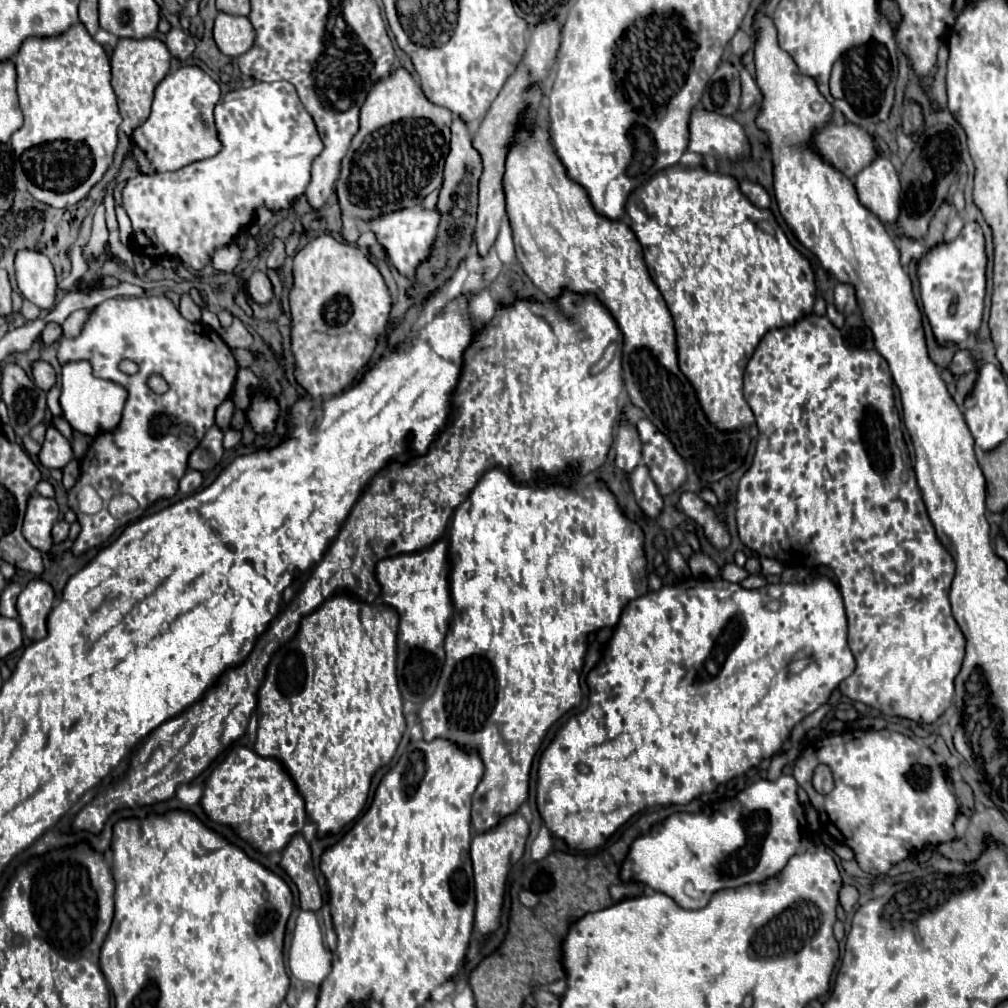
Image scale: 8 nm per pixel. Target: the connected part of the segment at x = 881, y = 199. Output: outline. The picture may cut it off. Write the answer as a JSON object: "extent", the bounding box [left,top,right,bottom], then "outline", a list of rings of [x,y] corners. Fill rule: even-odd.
{"extent":[855,156,901,224],"outline":[[[877,156],[871,166],[855,176],[855,188],[861,204],[879,216],[883,224],[899,220],[901,184],[891,160]]]}

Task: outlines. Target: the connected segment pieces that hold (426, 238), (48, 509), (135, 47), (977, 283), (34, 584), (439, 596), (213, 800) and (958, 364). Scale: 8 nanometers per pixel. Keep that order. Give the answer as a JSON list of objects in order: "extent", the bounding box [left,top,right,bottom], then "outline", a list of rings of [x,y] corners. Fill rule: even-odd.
[{"extent":[369,206,439,278],"outline":[[[423,206],[407,208],[401,212],[391,212],[391,214],[385,214],[369,222],[369,228],[377,234],[379,244],[385,246],[393,266],[407,278],[413,278],[419,262],[423,262],[423,258],[431,254],[437,226],[439,226],[439,214],[435,214],[435,210],[425,210]]]},{"extent":[23,494,57,552],"outline":[[[33,494],[27,502],[27,512],[23,520],[23,536],[25,540],[41,550],[49,552],[53,546],[51,540],[51,528],[57,520],[57,502],[53,498],[45,498],[39,494]]]},{"extent":[111,38,171,134],"outline":[[[121,38],[111,54],[111,86],[119,100],[119,112],[123,116],[121,130],[131,134],[137,126],[141,126],[149,118],[151,102],[153,102],[153,90],[155,86],[165,78],[169,72],[171,54],[159,38]]]},{"extent":[919,222,987,342],"outline":[[[967,222],[955,242],[943,242],[931,248],[919,260],[919,292],[923,310],[931,322],[933,334],[937,342],[961,342],[967,340],[969,334],[975,334],[983,320],[983,306],[985,306],[985,268],[987,268],[987,254],[985,254],[985,236],[977,222]],[[957,296],[957,312],[955,316],[949,314],[949,306]]]},{"extent":[17,580,53,640],"outline":[[[31,580],[17,598],[21,630],[29,640],[47,636],[47,614],[53,606],[53,588],[43,580]]]},{"extent":[377,538,453,704],"outline":[[[439,538],[429,548],[385,558],[377,564],[377,578],[383,588],[383,602],[393,606],[399,614],[397,632],[397,678],[405,700],[413,704],[425,702],[437,686],[445,662],[445,634],[453,616],[453,602],[449,592],[449,542]]]},{"extent":[203,746,307,852],"outline":[[[237,746],[213,770],[203,798],[205,814],[219,824],[231,824],[237,834],[261,852],[283,850],[307,822],[305,800],[285,766],[275,758],[263,758],[255,750]]]},{"extent":[951,350,975,374],"outline":[[[957,350],[955,356],[953,356],[953,362],[951,362],[951,372],[953,374],[963,374],[963,372],[969,372],[971,368],[975,368],[975,362],[971,360],[969,352],[967,350]]]}]

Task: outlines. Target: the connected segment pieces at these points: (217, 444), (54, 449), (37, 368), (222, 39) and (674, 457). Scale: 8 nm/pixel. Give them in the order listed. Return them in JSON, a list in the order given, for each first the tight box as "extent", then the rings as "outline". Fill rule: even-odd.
[{"extent":[187,426,223,472],"outline":[[[213,426],[205,434],[205,438],[199,442],[199,446],[191,452],[187,468],[189,470],[199,470],[199,472],[211,470],[221,460],[221,456],[223,456],[221,440],[223,440],[223,432],[217,426]]]},{"extent":[39,426,73,470],"outline":[[[49,426],[45,442],[39,452],[39,462],[51,470],[51,468],[63,468],[71,460],[73,460],[73,452],[69,440],[63,438],[53,426]]]},{"extent":[31,360,55,392],"outline":[[[37,360],[37,362],[33,362],[31,370],[33,370],[33,380],[41,390],[47,392],[55,384],[55,370],[51,368],[51,364]]]},{"extent":[213,12,255,58],"outline":[[[219,12],[215,18],[213,38],[215,38],[217,48],[223,54],[237,58],[253,46],[255,28],[251,26],[249,18],[245,18],[245,16],[233,16],[233,14]]]},{"extent":[637,420,687,496],"outline":[[[639,420],[637,430],[643,442],[643,462],[651,470],[651,478],[655,480],[661,496],[679,490],[687,480],[687,472],[685,462],[671,440],[649,420]]]}]

